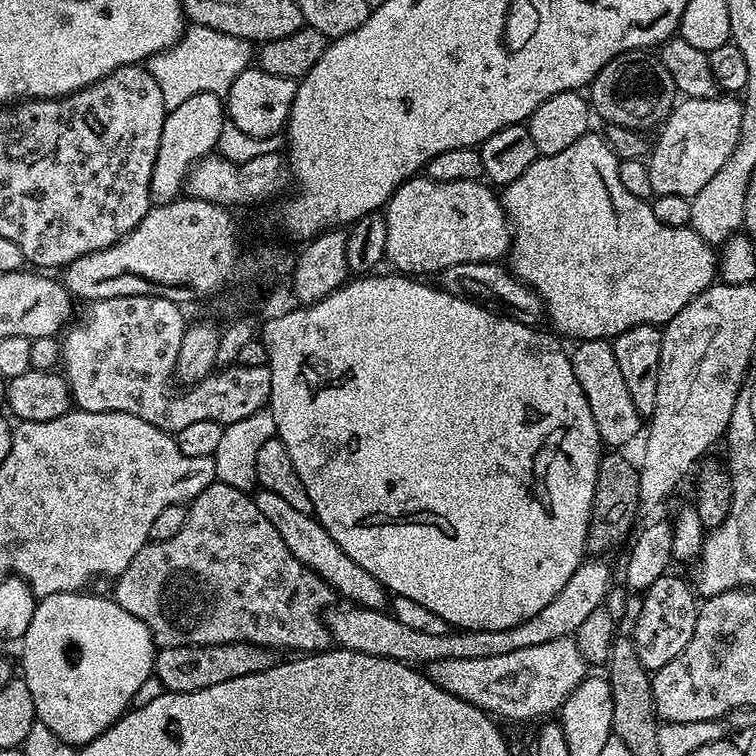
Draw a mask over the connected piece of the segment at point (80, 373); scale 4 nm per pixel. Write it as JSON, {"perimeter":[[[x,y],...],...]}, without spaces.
{"perimeter":[[[119,296],[93,300],[85,308],[88,309],[81,316],[79,313],[75,317],[74,323],[60,340],[62,375],[72,394],[73,405],[79,411],[134,414],[155,428],[174,434],[185,426],[190,426],[190,422],[209,420],[223,425],[239,422],[242,418],[250,418],[250,414],[261,411],[271,401],[270,370],[266,366],[242,366],[238,363],[221,367],[206,379],[185,387],[180,390],[184,392],[172,396],[176,355],[186,327],[186,319],[180,313],[181,305],[177,301],[161,296]]]}

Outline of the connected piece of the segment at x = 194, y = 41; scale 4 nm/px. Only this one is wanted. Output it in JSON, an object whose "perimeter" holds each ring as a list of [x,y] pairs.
{"perimeter":[[[201,24],[185,27],[184,35],[165,52],[151,57],[150,71],[158,90],[162,90],[162,102],[165,109],[182,106],[186,98],[194,94],[214,94],[223,97],[230,90],[234,78],[242,74],[253,63],[254,48],[251,43],[234,34],[222,34],[213,28]]]}

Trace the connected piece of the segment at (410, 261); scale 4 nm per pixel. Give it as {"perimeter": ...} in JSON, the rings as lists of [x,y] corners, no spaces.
{"perimeter":[[[417,174],[411,180],[397,188],[395,194],[389,198],[382,211],[386,224],[386,248],[384,250],[385,261],[393,264],[395,271],[400,274],[407,274],[413,278],[428,278],[428,275],[439,274],[446,270],[446,266],[458,266],[458,262],[496,262],[501,258],[507,257],[512,243],[512,230],[508,223],[508,216],[504,213],[504,205],[501,197],[491,192],[493,189],[487,183],[480,180],[467,180],[466,182],[434,182],[428,179],[427,175]]]}

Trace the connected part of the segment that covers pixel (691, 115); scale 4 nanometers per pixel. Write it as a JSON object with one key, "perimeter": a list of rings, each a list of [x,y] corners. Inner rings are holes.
{"perimeter":[[[720,94],[716,98],[681,99],[659,129],[660,137],[654,140],[654,147],[646,160],[653,193],[656,196],[678,194],[689,198],[698,194],[698,190],[702,190],[702,186],[706,186],[706,182],[710,182],[710,178],[714,178],[714,174],[726,166],[726,158],[734,154],[734,146],[738,146],[738,138],[742,134],[743,113],[743,103],[728,94]]]}

